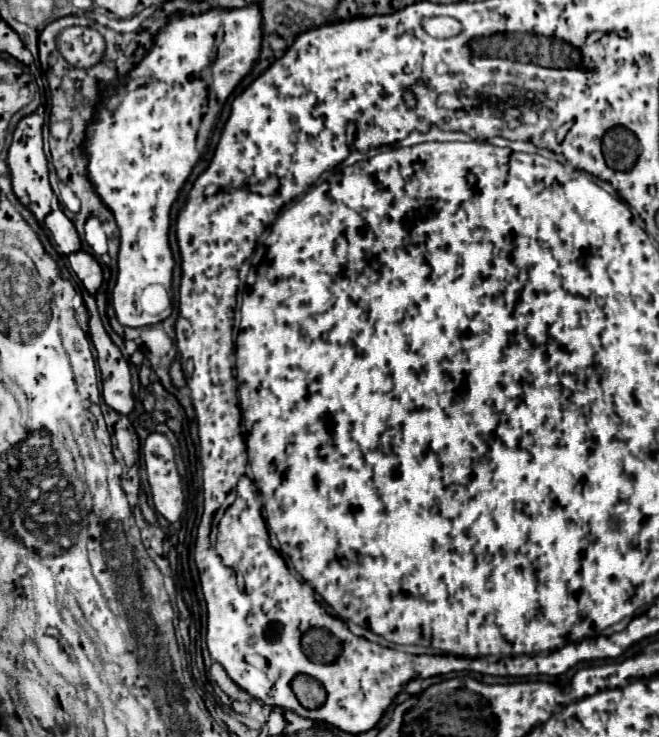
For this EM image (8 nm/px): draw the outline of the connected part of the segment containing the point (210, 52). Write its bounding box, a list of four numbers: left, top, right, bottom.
[86,4,262,328]

